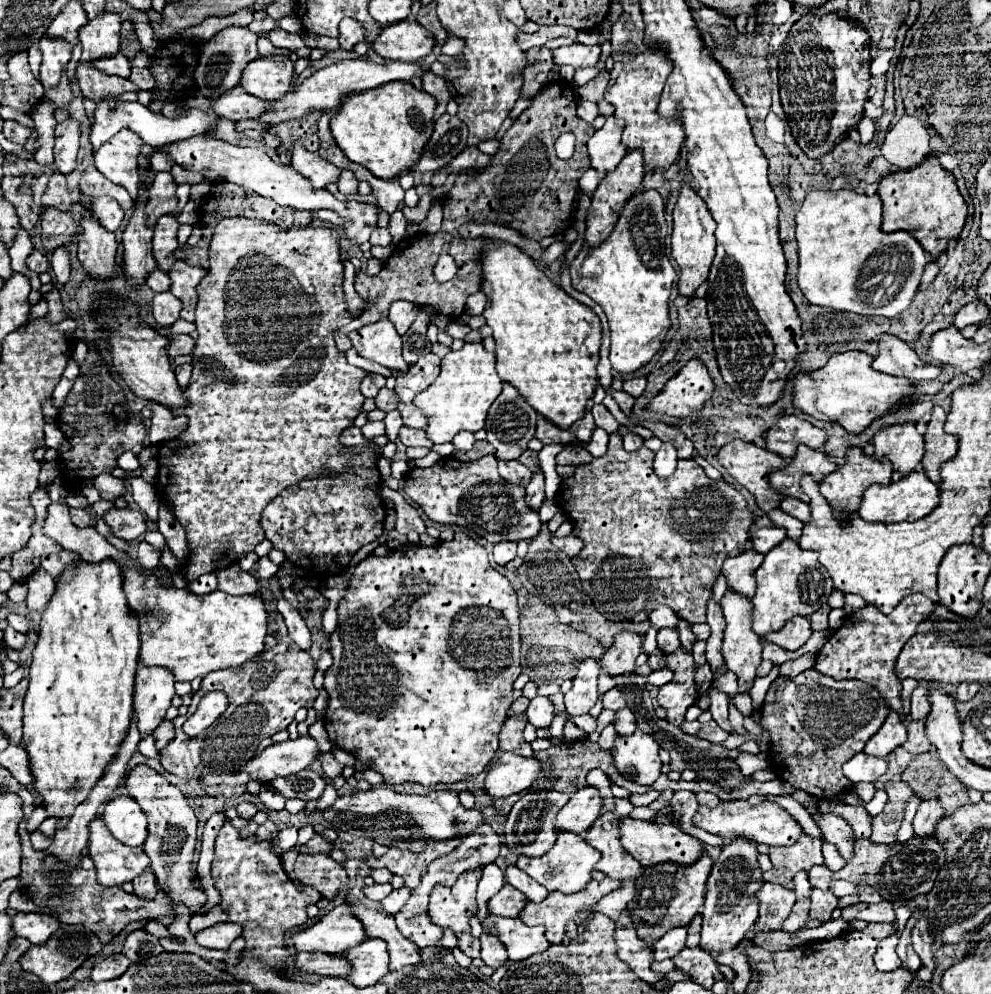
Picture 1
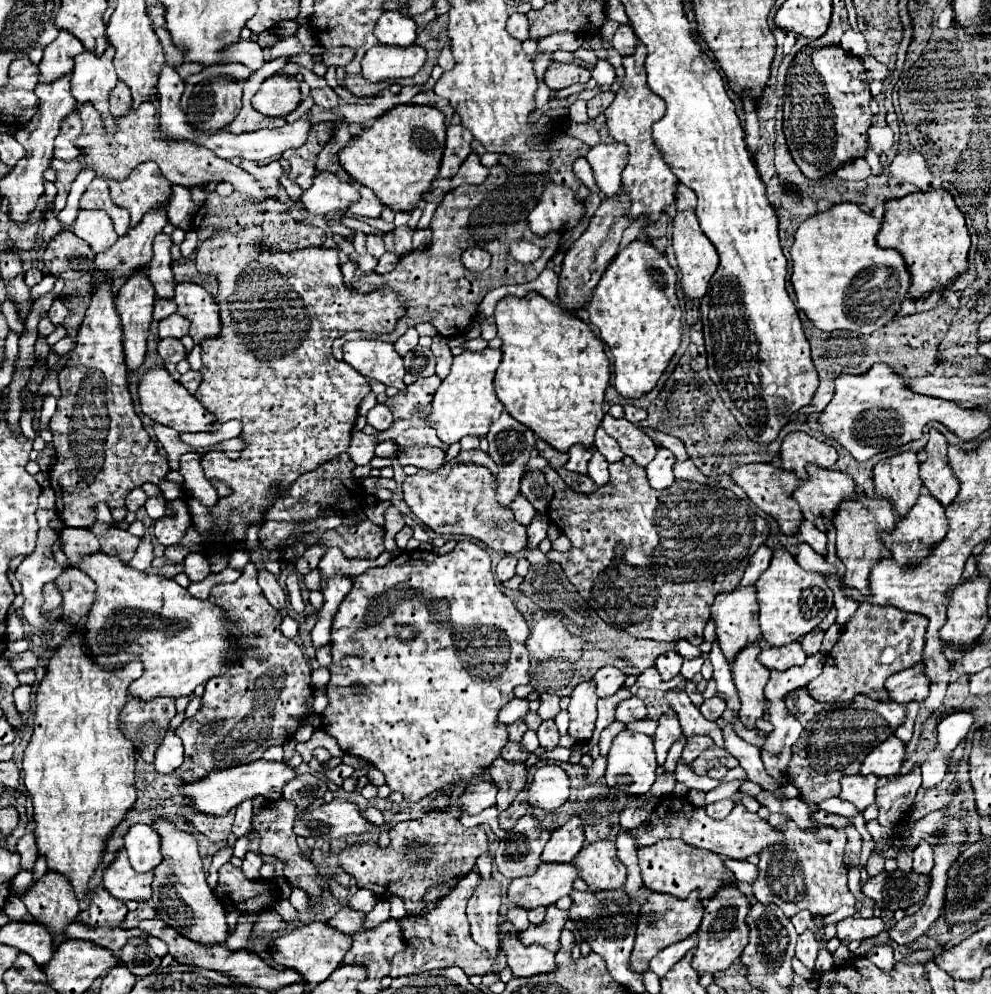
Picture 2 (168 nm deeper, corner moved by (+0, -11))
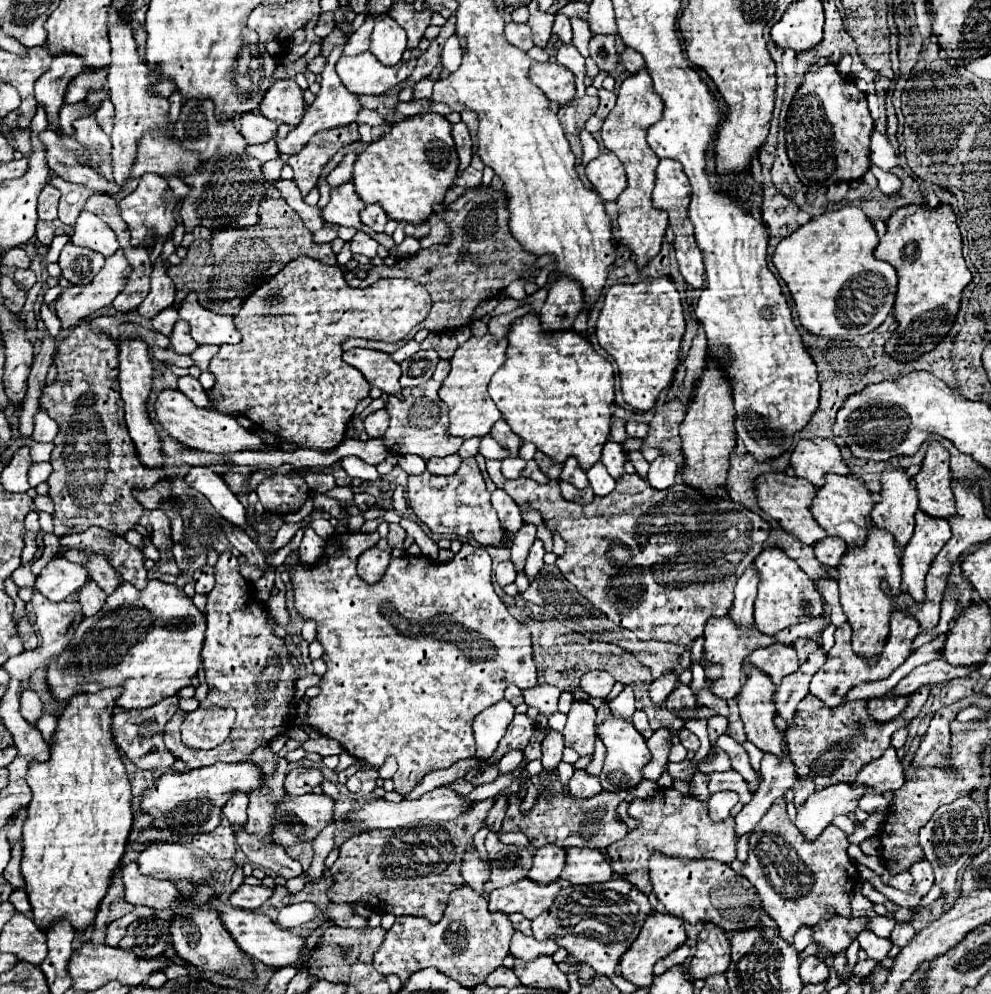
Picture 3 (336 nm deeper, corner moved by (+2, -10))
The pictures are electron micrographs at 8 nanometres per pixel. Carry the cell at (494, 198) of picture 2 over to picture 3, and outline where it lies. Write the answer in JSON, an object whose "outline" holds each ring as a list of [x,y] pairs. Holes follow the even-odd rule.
{"outline":[[[490,187],[468,189],[458,201],[454,201],[442,213],[442,217],[452,227],[452,241],[448,245],[432,245],[428,249],[420,249],[416,255],[412,255],[408,259],[404,259],[404,257],[398,259],[398,263],[394,267],[388,267],[388,265],[372,267],[368,271],[366,279],[358,279],[354,273],[344,275],[348,285],[356,287],[356,289],[364,289],[384,277],[402,277],[402,279],[414,279],[414,281],[422,283],[434,301],[428,319],[412,329],[398,343],[350,338],[342,344],[343,351],[361,347],[378,349],[378,351],[392,355],[394,351],[398,351],[398,347],[404,346],[413,339],[420,329],[428,329],[434,333],[456,331],[458,327],[470,323],[478,303],[496,297],[514,279],[520,279],[520,275],[524,271],[528,271],[532,267],[532,263],[536,261],[534,255],[522,251],[518,241],[514,237],[510,237],[508,209],[506,209],[506,199],[504,199],[502,191],[494,191]]]}

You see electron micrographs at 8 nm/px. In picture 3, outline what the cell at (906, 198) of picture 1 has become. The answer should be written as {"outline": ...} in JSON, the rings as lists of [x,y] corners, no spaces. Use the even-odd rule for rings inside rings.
{"outline":[[[924,205],[902,207],[892,213],[886,227],[874,255],[888,261],[898,273],[894,301],[898,329],[892,337],[894,343],[884,345],[884,353],[896,361],[914,361],[932,351],[950,333],[960,309],[962,291],[972,281],[972,275],[964,263],[962,237],[948,205],[938,205],[932,211]]]}

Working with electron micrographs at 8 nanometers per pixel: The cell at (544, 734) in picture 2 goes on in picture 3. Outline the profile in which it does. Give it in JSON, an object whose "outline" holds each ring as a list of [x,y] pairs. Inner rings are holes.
{"outline":[[[548,731],[546,739],[542,741],[542,767],[548,773],[554,773],[562,761],[564,753],[564,741],[562,735],[556,731]]]}

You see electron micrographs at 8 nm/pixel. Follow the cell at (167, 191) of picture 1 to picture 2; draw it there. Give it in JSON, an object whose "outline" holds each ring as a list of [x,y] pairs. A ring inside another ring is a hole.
{"outline":[[[154,208],[140,220],[136,228],[130,228],[126,236],[118,238],[108,250],[96,254],[94,264],[96,270],[106,272],[110,278],[114,276],[130,276],[136,268],[148,266],[152,260],[152,242],[158,232],[168,224],[168,216],[164,208]]]}

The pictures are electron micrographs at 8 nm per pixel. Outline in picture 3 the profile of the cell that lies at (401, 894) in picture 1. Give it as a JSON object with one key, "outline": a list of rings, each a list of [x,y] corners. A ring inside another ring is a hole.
{"outline":[[[328,905],[324,909],[324,917],[328,917],[328,921],[332,921],[338,927],[356,927],[356,929],[364,929],[368,925],[368,921],[354,913],[352,905]]]}

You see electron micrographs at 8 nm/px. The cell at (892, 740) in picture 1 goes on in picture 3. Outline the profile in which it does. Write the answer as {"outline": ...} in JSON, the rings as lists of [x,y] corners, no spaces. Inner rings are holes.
{"outline":[[[888,747],[888,751],[884,751],[880,759],[862,767],[856,779],[856,785],[864,785],[882,795],[894,793],[896,789],[902,787],[902,783],[904,783],[904,767],[896,757],[894,747]]]}

